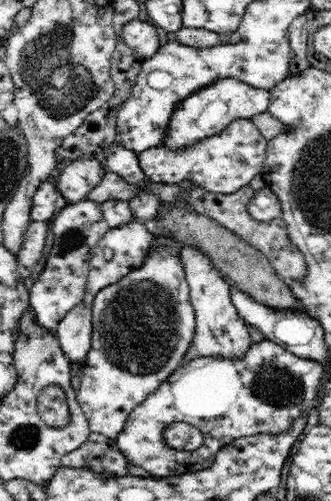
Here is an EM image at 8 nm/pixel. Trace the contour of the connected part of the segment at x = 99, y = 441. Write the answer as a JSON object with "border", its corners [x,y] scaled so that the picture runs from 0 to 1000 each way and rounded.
{"border":[[[275,862],[275,866],[266,870],[266,876],[260,876],[260,880],[254,880],[254,884],[248,884],[248,888],[242,888],[236,896],[215,900],[211,904],[202,904],[184,916],[187,930],[218,930],[218,934],[272,934],[272,938],[296,942],[296,946],[308,946],[308,954],[314,950],[387,950],[387,934],[381,934],[381,928],[387,928],[387,924],[390,916],[381,916],[381,910],[369,908],[369,902],[356,896],[347,874],[320,872],[317,868],[284,862]]]}

